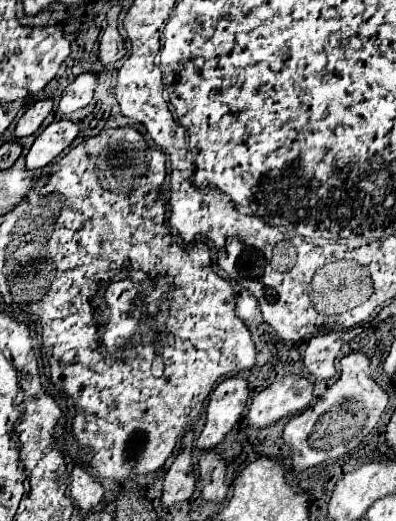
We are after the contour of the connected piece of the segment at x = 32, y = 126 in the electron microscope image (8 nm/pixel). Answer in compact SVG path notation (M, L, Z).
M42 99L38 103L34 103L18 121L16 125L16 137L28 137L32 133L38 131L38 127L42 125L42 121L48 117L48 113L52 111L54 103L50 99Z

